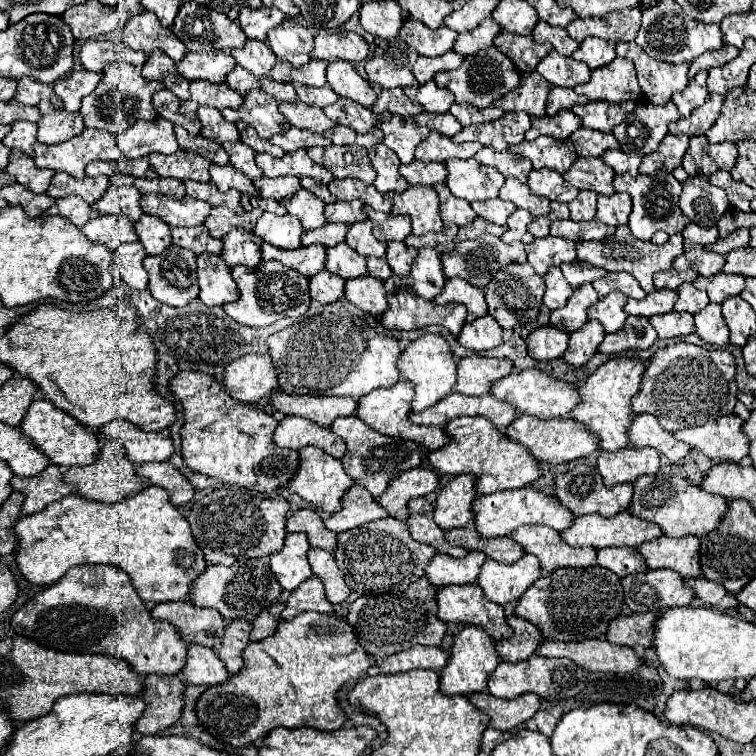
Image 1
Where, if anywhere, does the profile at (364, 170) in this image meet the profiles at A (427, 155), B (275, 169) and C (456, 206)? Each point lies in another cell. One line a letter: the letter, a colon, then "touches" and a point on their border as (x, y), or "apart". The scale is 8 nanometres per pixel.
A: apart
B: touches (319, 163)
C: apart

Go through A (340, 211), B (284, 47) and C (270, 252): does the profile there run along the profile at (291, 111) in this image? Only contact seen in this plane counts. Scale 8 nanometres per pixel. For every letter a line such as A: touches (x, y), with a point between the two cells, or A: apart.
A: apart
B: apart
C: apart

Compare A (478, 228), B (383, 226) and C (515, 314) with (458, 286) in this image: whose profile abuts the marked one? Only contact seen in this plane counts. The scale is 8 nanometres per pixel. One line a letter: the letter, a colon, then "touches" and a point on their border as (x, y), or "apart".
A: apart
B: apart
C: touches (485, 300)

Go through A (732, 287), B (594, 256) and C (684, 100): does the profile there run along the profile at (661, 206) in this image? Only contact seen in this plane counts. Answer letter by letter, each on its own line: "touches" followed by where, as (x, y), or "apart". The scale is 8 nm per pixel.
A: apart
B: touches (635, 236)
C: apart

